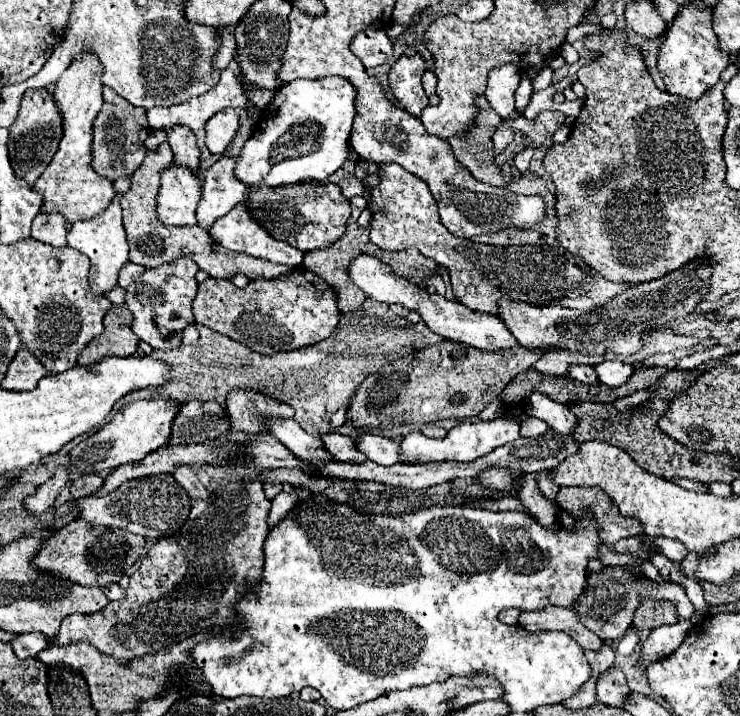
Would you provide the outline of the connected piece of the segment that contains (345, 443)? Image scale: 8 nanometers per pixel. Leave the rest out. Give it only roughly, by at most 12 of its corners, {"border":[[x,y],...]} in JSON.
{"border":[[324,434],[324,450],[338,462],[364,462],[350,436]]}

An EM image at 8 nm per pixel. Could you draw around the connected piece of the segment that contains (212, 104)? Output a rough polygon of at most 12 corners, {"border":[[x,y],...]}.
{"border":[[230,68],[200,98],[148,110],[152,128],[194,128],[204,146],[204,124],[224,108],[246,108],[248,98]]}

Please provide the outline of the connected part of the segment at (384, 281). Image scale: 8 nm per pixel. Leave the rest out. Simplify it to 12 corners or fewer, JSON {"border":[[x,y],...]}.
{"border":[[374,256],[352,260],[372,300],[420,314],[436,334],[478,350],[514,348],[506,324],[400,278]]}

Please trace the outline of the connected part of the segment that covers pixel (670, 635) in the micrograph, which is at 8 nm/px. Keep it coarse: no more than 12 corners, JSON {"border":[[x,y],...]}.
{"border":[[690,620],[652,630],[642,644],[642,664],[672,654],[692,628]]}

